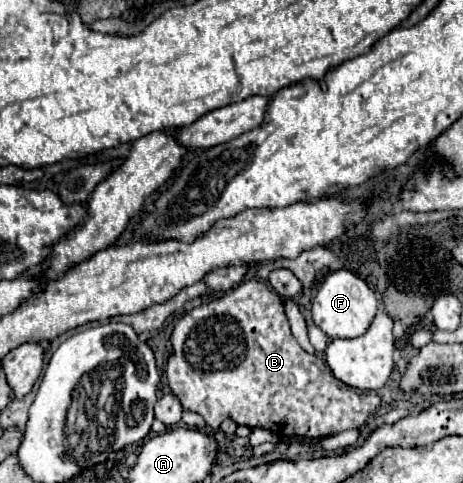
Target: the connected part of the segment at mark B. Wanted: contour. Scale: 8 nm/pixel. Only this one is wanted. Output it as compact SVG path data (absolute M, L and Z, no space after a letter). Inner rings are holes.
M242 281L238 283L234 289L230 289L228 293L224 293L220 299L214 299L214 301L208 301L208 303L202 303L200 307L194 307L192 311L184 313L184 317L176 323L172 335L170 335L170 343L172 343L172 355L168 357L168 365L166 365L166 377L168 377L168 385L172 389L174 395L180 397L182 401L182 407L184 409L190 409L190 411L196 411L204 417L206 425L212 427L214 431L218 431L220 423L224 419L234 419L238 425L246 425L246 427L264 427L264 429L270 429L274 435L286 435L286 437L308 437L308 439L320 439L320 437L328 437L328 435L334 435L334 433L340 433L344 429L352 429L352 427L364 427L366 419L380 407L380 397L374 395L374 391L358 391L358 389L352 389L348 385L344 385L342 381L338 381L334 377L334 373L330 371L330 367L326 365L326 361L318 355L310 355L306 353L298 341L292 337L290 333L290 323L286 319L286 313L284 313L284 303L280 299L278 293L274 293L268 285L260 283L260 281Z

